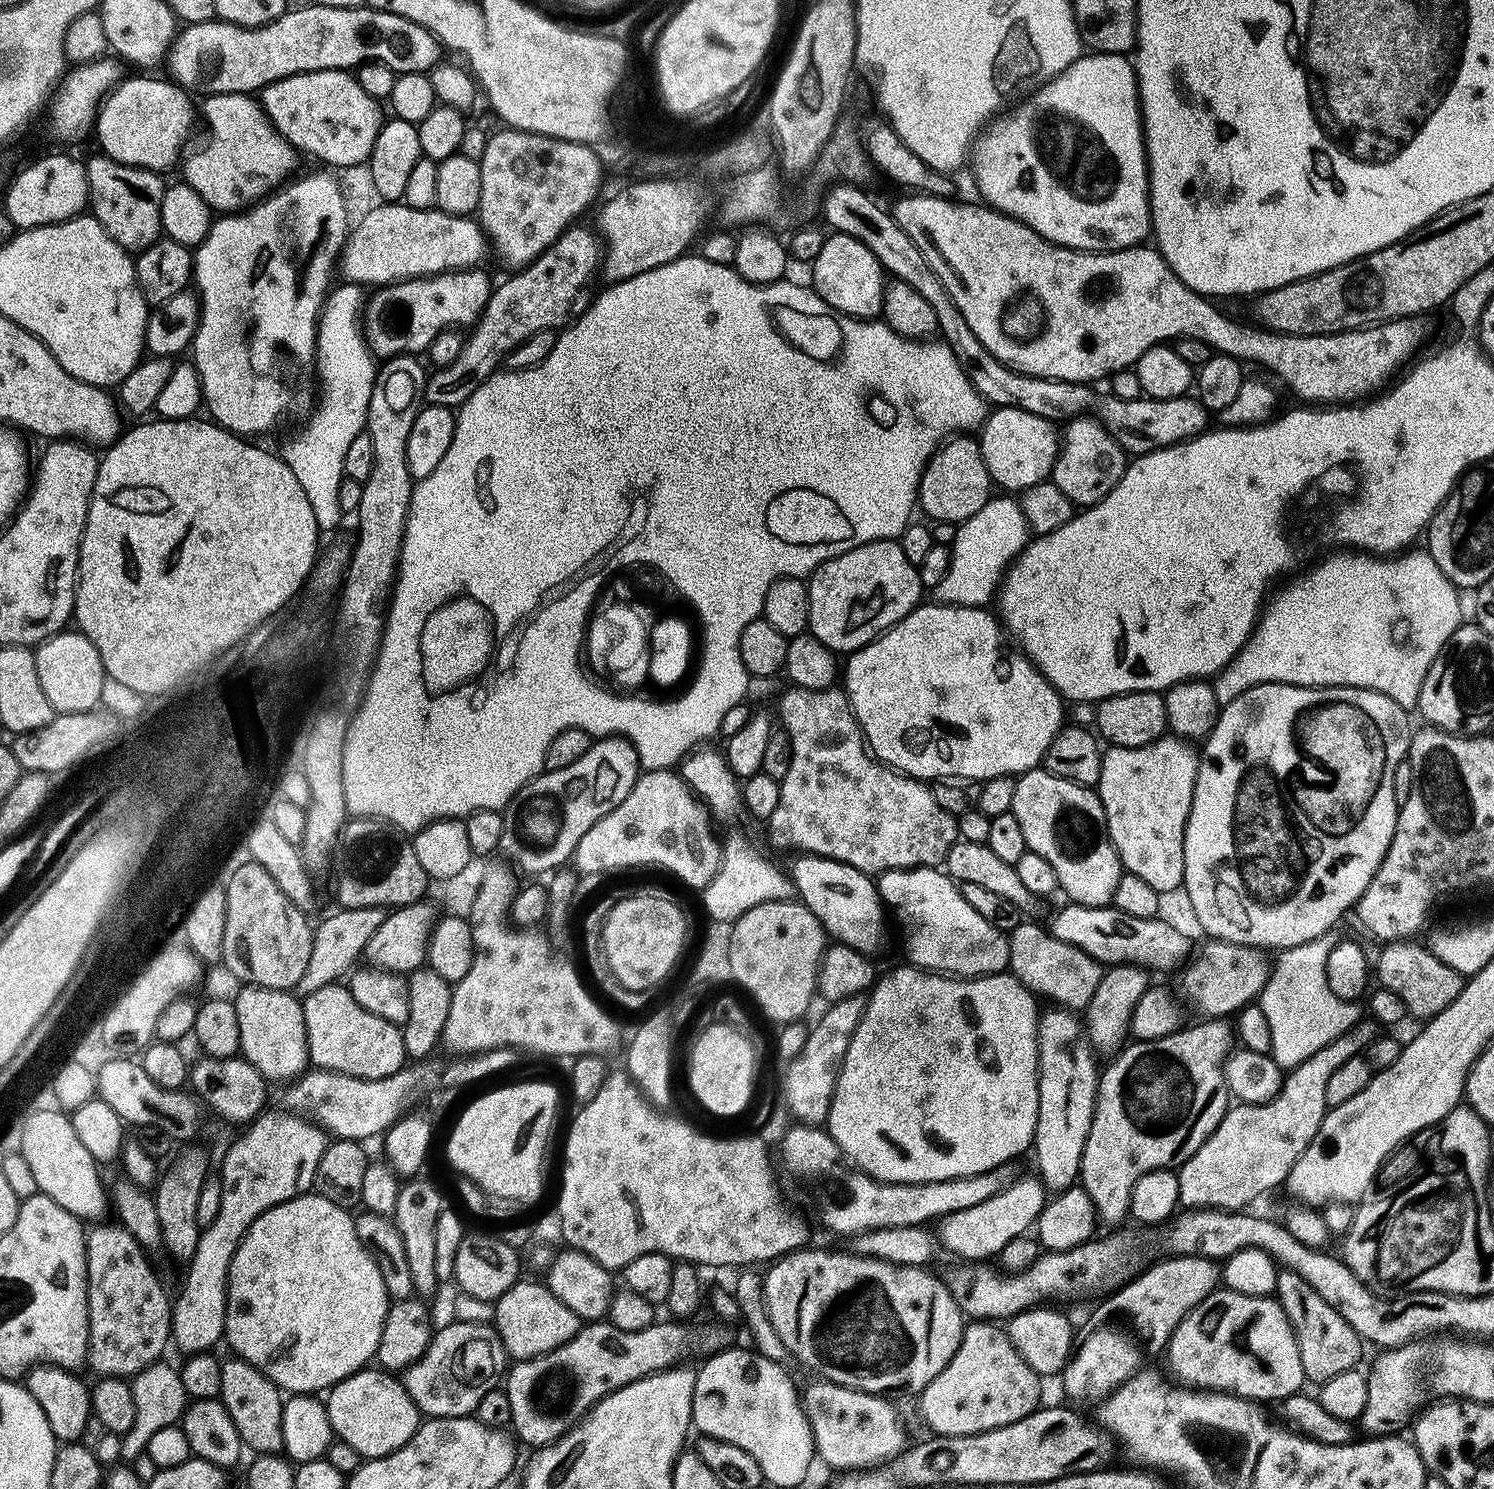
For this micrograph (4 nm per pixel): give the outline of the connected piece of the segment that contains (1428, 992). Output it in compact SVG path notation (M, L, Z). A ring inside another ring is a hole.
M1394 940L1383 945L1384 948L1377 956L1374 956L1374 976L1378 981L1379 987L1390 990L1394 994L1398 994L1398 998L1402 998L1404 1003L1404 1011L1409 1017L1417 1016L1420 1022L1427 1022L1432 1017L1437 1016L1442 1010L1446 1010L1446 1006L1450 1006L1450 1002L1454 1002L1454 998L1458 998L1460 991L1464 989L1466 983L1465 977L1459 972L1454 971L1450 966L1446 966L1446 962L1442 962L1432 952L1432 949L1423 943L1411 940Z

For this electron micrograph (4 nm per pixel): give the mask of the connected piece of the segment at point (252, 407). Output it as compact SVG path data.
M322 171L326 172L308 172L305 176L297 175L292 178L297 178L297 180L289 179L281 183L279 188L269 192L264 199L257 200L255 204L235 214L217 215L204 241L197 244L194 249L192 278L194 291L200 301L200 320L196 323L196 336L190 345L190 360L198 370L198 378L204 395L202 404L206 412L208 408L207 415L220 427L227 428L228 431L236 433L241 438L252 438L255 432L268 432L271 428L278 427L283 422L284 416L290 415L291 412L306 411L307 413L314 404L316 326L320 323L320 311L324 309L324 301L327 300L328 293L334 287L332 275L334 277L337 275L338 261L350 231L348 204L344 201L344 192L340 189L339 182L331 176L331 171Z

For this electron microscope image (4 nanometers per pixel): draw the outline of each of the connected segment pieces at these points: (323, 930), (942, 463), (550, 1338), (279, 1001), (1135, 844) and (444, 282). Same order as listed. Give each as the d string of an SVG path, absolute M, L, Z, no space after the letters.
M340 908L335 911L320 925L318 923L315 925L310 962L306 962L306 974L302 974L302 978L295 986L295 991L301 997L314 994L314 990L322 990L322 986L343 981L357 967L366 948L366 942L370 942L374 930L382 926L386 915L383 908Z
M956 434L945 440L928 459L920 476L918 508L929 516L929 521L945 520L959 526L977 514L993 496L992 475L986 470L979 439L972 434Z
M521 1278L506 1294L494 1301L494 1327L504 1343L505 1353L513 1361L529 1360L535 1356L546 1354L574 1338L582 1327L582 1321L569 1310L563 1302L558 1302L554 1294L548 1289L547 1283L535 1284L532 1280Z
M244 986L241 989L234 996L234 1003L238 1010L240 1052L244 1059L262 1073L265 1081L296 1080L310 1064L303 1003L291 991L283 988Z
M1165 734L1162 739L1156 740L1153 744L1147 744L1141 748L1109 747L1100 757L1100 783L1098 785L1098 795L1104 807L1104 828L1106 829L1106 835L1108 839L1112 841L1112 845L1116 848L1116 852L1120 855L1120 862L1124 866L1125 873L1130 876L1142 878L1143 882L1152 886L1158 893L1174 890L1175 887L1183 885L1184 882L1184 831L1186 830L1188 815L1192 812L1196 773L1200 771L1197 749L1194 750L1192 748L1195 747L1193 747L1189 741L1178 736Z
M479 267L465 271L450 271L438 273L434 276L420 276L416 279L405 279L391 283L385 287L377 287L367 301L362 312L362 331L373 357L387 358L405 354L420 354L434 342L438 333L445 328L459 329L460 324L471 326L478 319L478 300L476 304L476 284L484 284L488 276Z

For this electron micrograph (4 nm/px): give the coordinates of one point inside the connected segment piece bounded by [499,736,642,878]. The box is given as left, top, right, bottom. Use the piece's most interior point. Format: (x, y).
(543, 824)

